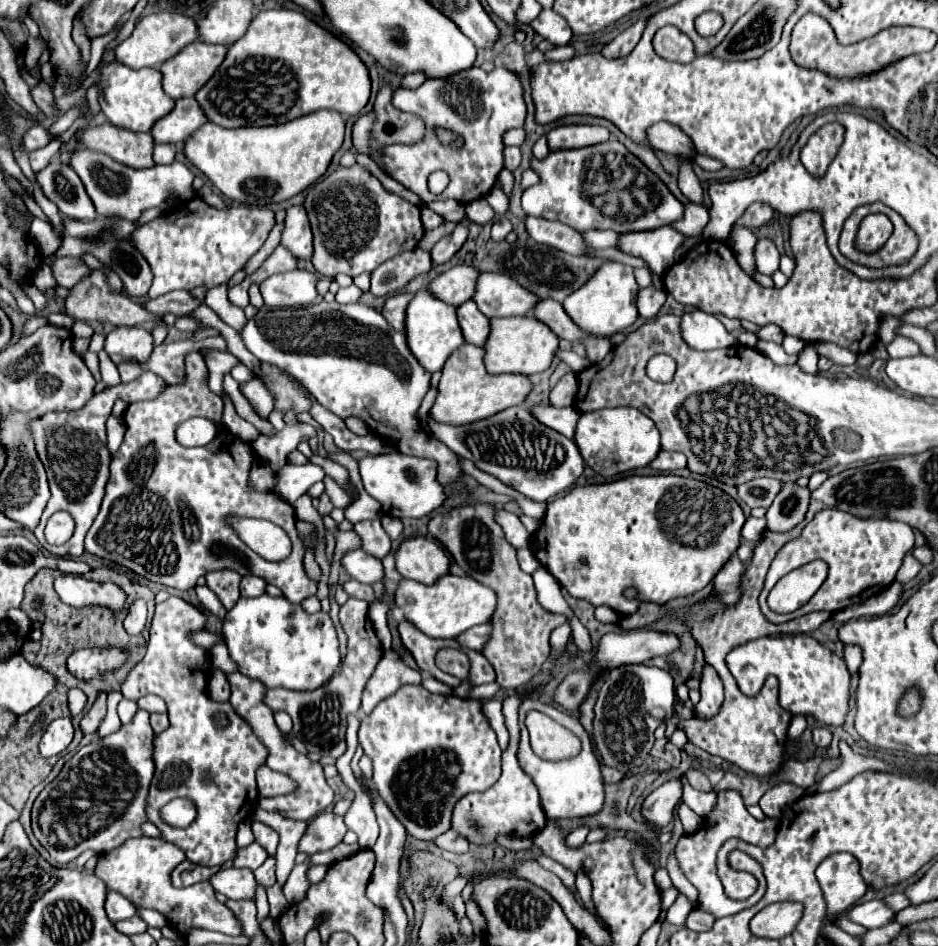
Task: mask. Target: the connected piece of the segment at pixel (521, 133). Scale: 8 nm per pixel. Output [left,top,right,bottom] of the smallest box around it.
[503,128,525,146]

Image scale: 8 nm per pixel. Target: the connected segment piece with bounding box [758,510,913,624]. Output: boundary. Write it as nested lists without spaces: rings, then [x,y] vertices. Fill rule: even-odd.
[[[823,510],[821,514],[815,516],[813,522],[809,522],[803,528],[803,534],[799,538],[785,544],[781,548],[781,552],[775,556],[775,560],[767,572],[765,588],[758,598],[761,611],[767,616],[767,620],[771,620],[775,624],[789,622],[793,618],[799,618],[799,616],[815,612],[815,610],[827,610],[827,612],[835,614],[835,612],[855,604],[855,600],[859,600],[865,590],[871,588],[871,594],[877,594],[887,586],[887,582],[891,584],[899,570],[901,558],[911,548],[913,548],[913,530],[907,524],[893,522],[893,520],[863,520],[863,518],[849,516],[847,512]],[[817,558],[821,558],[829,564],[829,576],[823,582],[823,586],[817,590],[817,594],[803,608],[799,608],[791,614],[771,612],[765,598],[769,596],[773,586],[779,582],[779,576],[775,576],[775,574],[781,574],[781,578],[783,578],[791,570],[797,570]]]

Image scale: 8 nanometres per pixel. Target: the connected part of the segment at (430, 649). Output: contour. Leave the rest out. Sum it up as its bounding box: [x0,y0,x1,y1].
[399,622,461,688]

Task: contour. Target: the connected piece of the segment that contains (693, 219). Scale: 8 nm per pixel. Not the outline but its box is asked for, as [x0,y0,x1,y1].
[673,204,709,236]

